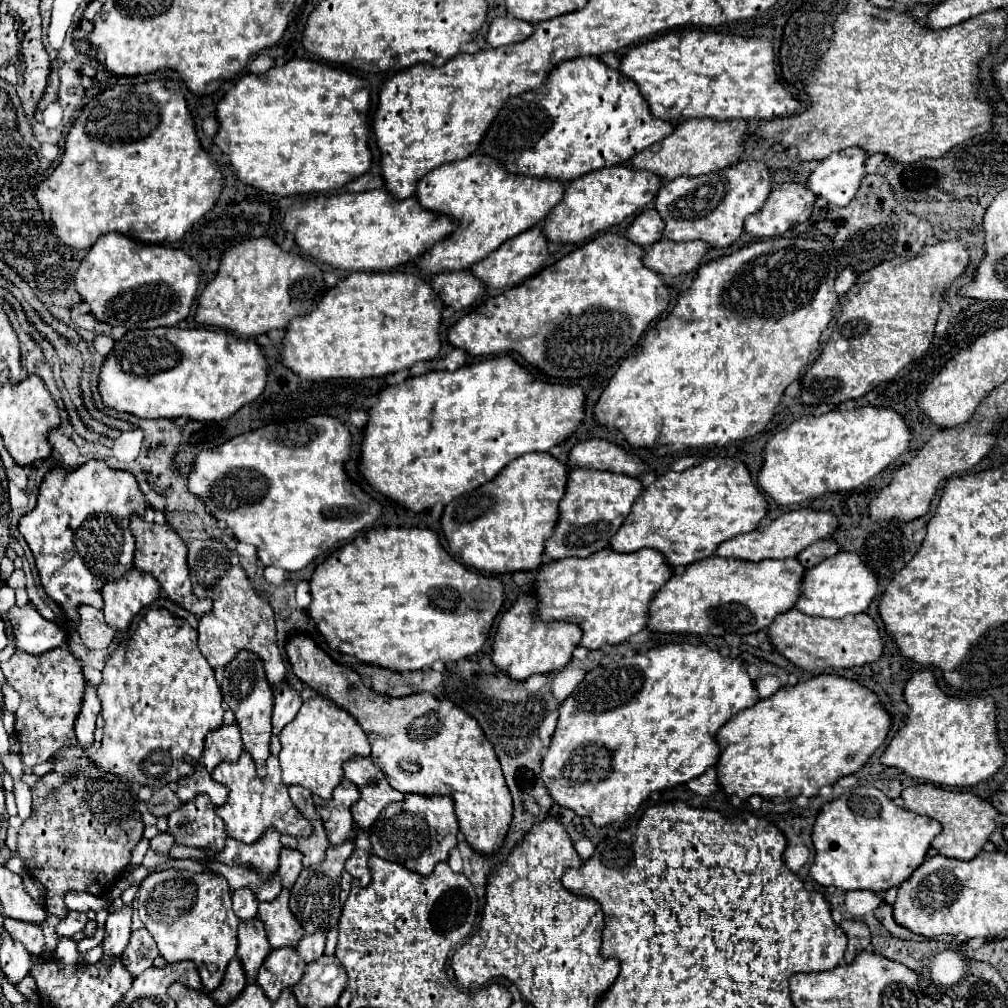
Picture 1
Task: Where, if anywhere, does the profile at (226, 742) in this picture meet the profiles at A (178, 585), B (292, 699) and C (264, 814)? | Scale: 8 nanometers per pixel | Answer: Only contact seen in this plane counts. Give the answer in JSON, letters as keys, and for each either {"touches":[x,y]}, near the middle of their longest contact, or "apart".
{"A":"apart","B":"apart","C":{"touches":[227,762]}}

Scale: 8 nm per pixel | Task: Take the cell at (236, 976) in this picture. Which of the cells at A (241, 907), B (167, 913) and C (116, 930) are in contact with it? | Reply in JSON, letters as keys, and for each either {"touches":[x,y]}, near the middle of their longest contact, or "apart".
{"A":"apart","B":{"touches":[223,977]},"C":"apart"}

